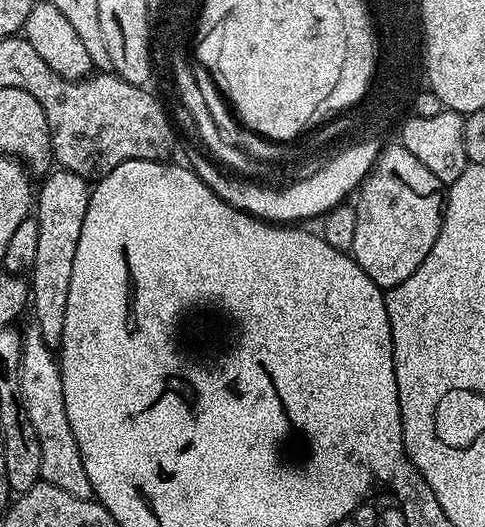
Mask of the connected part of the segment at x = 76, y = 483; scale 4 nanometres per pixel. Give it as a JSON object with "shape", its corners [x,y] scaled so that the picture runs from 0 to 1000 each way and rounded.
{"shape":[[[72,619],[52,620],[45,636],[45,763],[54,770],[54,787],[62,791],[62,808],[70,808],[70,824],[78,824],[78,846],[87,854],[85,913],[120,922],[120,930],[136,930],[136,937],[153,937],[153,945],[192,947],[186,907],[177,907],[177,884],[169,884],[169,861],[161,861],[161,839],[153,839],[153,816],[144,808],[144,793],[136,793],[118,670],[109,655],[82,639],[82,628]]]}

